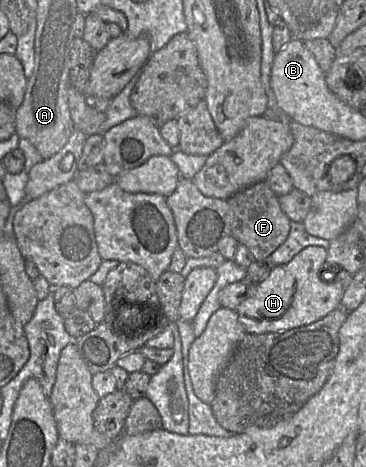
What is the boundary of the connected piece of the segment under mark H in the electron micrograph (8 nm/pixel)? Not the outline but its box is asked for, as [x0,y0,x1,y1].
[235,246,344,333]

